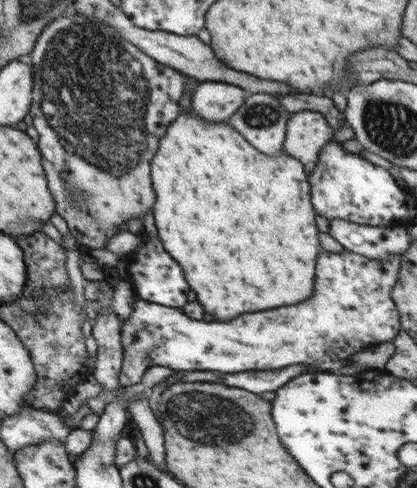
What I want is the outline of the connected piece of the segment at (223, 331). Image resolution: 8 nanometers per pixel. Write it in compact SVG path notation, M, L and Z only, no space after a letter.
M344 249L339 253L322 252L316 264L315 285L306 302L282 306L276 310L240 314L228 322L204 322L190 318L182 309L162 306L136 296L132 312L121 321L123 361L119 374L122 387L138 384L152 366L162 366L179 371L212 370L220 374L236 374L246 370L278 370L290 364L308 364L310 368L339 370L351 365L352 355L374 348L381 342L392 341L400 330L398 307L391 292L396 284L401 259L392 255L387 259L367 259L361 254Z

